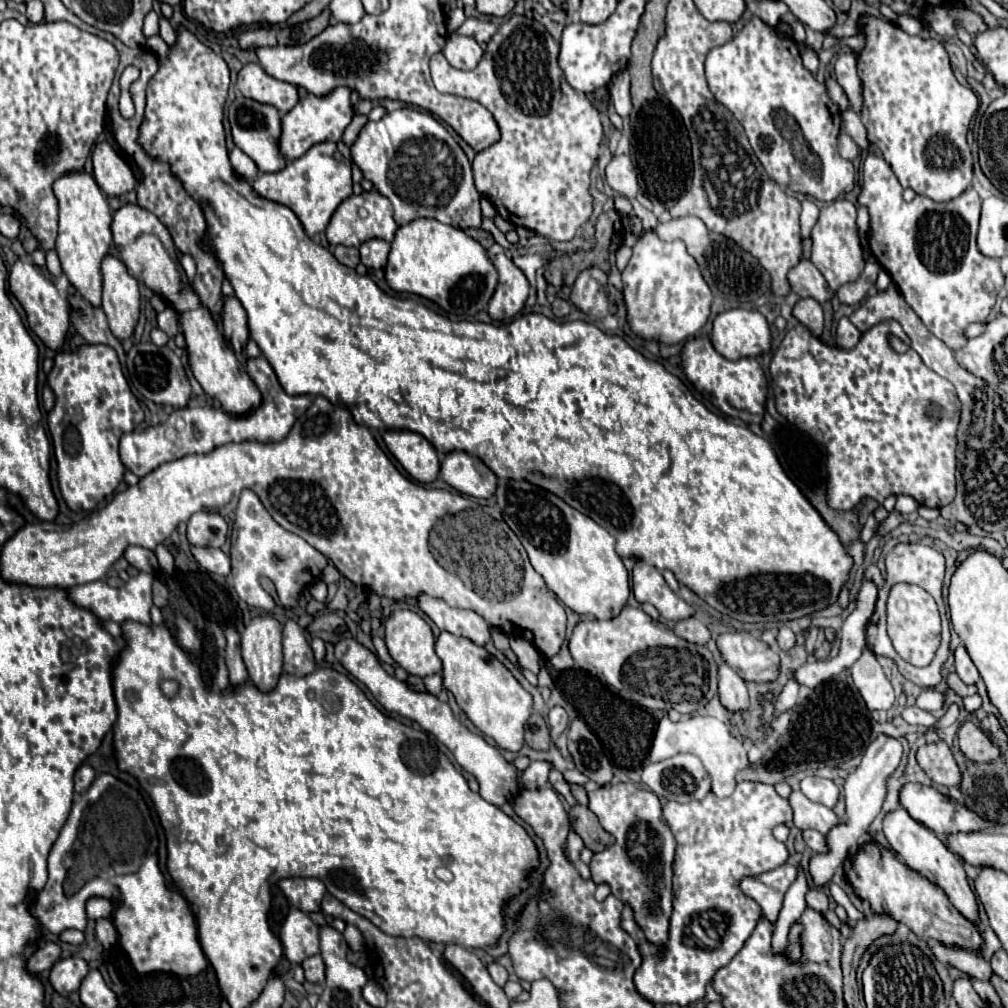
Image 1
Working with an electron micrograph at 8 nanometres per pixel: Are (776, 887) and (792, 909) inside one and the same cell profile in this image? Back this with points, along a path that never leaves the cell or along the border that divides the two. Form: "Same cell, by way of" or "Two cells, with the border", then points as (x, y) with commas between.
Two cells, with the border (774, 926), (777, 924), (779, 913), (783, 908), (785, 895), (787, 894), (789, 887), (791, 887), (791, 885), (797, 880), (799, 869)

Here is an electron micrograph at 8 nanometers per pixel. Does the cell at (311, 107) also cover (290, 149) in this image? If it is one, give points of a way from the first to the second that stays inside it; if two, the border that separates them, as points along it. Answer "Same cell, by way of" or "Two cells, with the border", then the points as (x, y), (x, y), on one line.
Same cell, by way of (288, 134), (289, 149)

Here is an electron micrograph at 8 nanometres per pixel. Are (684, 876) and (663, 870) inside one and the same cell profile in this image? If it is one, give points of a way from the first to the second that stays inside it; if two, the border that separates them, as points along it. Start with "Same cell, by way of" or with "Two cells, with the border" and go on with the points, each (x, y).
Two cells, with the border (662, 806), (663, 817), (669, 824), (673, 837), (675, 837), (677, 842), (673, 865), (673, 912), (669, 925), (667, 946), (663, 951)

